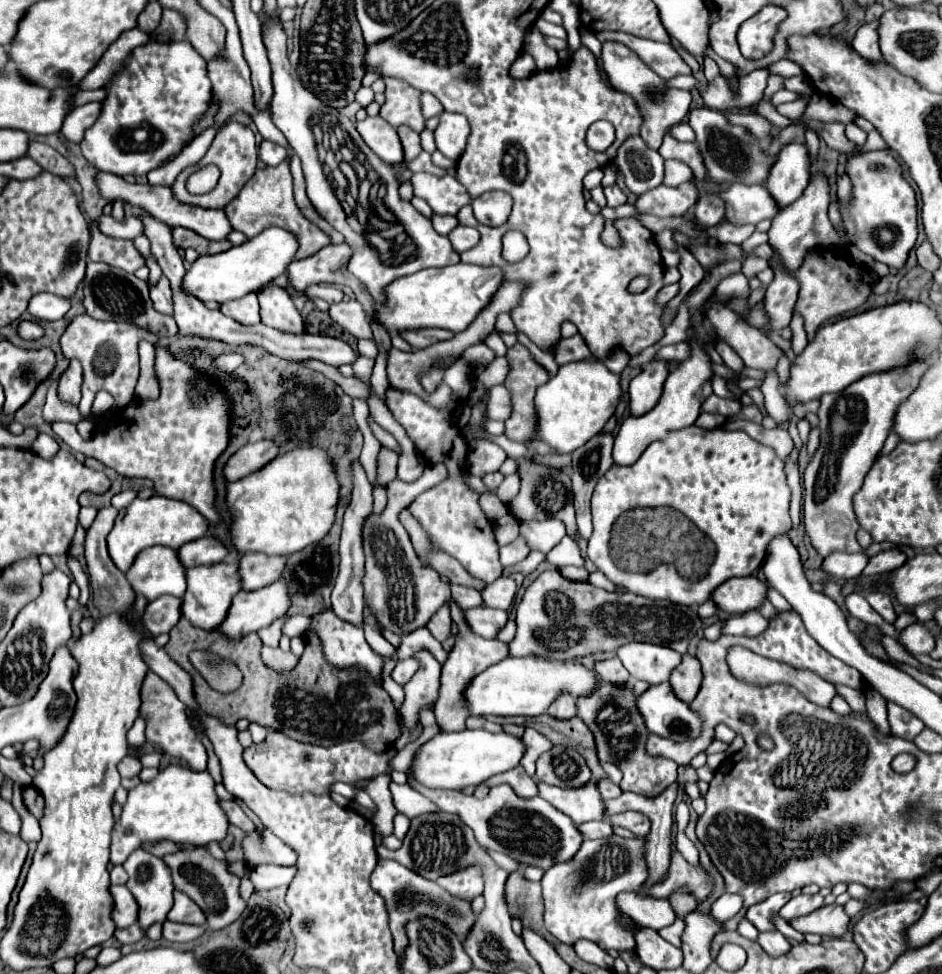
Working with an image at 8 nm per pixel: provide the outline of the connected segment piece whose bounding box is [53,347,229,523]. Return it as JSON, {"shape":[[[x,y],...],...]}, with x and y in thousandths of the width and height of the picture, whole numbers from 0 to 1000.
{"shape":[[[173,356],[165,360],[165,377],[171,393],[171,408],[167,412],[141,410],[135,420],[118,428],[116,438],[101,443],[94,453],[88,453],[75,434],[56,434],[56,443],[90,469],[105,471],[126,488],[160,492],[167,508],[192,512],[230,537],[232,527],[226,521],[226,477],[243,453],[243,414],[237,401],[228,399],[218,385],[209,387],[199,373]]]}

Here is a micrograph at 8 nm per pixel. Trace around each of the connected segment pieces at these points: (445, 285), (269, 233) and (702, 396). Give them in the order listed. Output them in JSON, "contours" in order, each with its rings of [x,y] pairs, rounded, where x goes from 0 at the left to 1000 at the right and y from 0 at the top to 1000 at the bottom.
{"contours":[[[[485,270],[475,274],[449,276],[445,280],[419,286],[413,295],[409,295],[409,311],[400,313],[398,328],[413,342],[426,342],[430,338],[447,336],[468,336],[487,342],[519,311],[532,291],[532,278],[523,274]]],[[[283,233],[277,241],[264,245],[254,254],[245,254],[243,258],[230,262],[213,262],[199,276],[192,289],[192,297],[213,309],[239,311],[241,307],[254,307],[264,299],[273,299],[283,289],[300,282],[305,278],[305,272],[311,268],[313,258],[315,245],[311,243],[311,239],[296,233]]],[[[734,352],[734,367],[729,371],[725,371],[717,381],[710,383],[708,391],[706,391],[706,401],[700,410],[700,414],[695,416],[693,422],[680,426],[680,428],[666,428],[659,432],[657,443],[653,447],[653,457],[651,457],[651,473],[653,477],[672,477],[680,465],[689,459],[689,455],[693,455],[695,451],[700,451],[704,445],[714,443],[714,440],[725,440],[738,434],[742,422],[744,422],[744,414],[757,403],[755,401],[755,369],[751,367],[751,362],[744,358],[744,354]]]]}

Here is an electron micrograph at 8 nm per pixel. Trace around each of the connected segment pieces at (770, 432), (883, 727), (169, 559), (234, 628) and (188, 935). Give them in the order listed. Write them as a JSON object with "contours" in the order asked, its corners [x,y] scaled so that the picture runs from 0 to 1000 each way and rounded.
{"contours":[[[[776,432],[770,438],[772,440],[789,440],[791,445],[795,445],[795,449],[804,451],[806,455],[810,455],[814,459],[821,459],[829,471],[835,471],[838,465],[842,463],[842,459],[844,459],[838,443],[827,440],[827,438],[812,440],[810,436],[801,436],[797,432]]],[[[918,707],[918,718],[920,718],[920,734],[927,740],[929,748],[935,755],[946,755],[944,740],[942,740],[942,720],[935,711],[929,707]]],[[[169,560],[152,564],[133,590],[141,607],[156,617],[171,611],[194,613],[196,609],[196,584],[186,564]]],[[[296,594],[286,603],[273,607],[254,607],[247,613],[239,640],[230,646],[239,654],[260,654],[260,650],[273,650],[298,636],[307,625],[305,601]]],[[[184,946],[173,948],[173,964],[182,968],[207,966],[215,960],[215,956],[218,956],[215,950],[196,950],[196,948],[184,948]]]]}

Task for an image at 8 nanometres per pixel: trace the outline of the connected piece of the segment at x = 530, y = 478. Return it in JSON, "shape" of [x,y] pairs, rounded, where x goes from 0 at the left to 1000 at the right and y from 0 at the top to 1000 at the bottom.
{"shape":[[[551,471],[551,488],[553,488],[553,504],[551,504],[551,533],[593,533],[600,537],[604,551],[608,551],[613,537],[610,537],[610,525],[608,525],[608,504],[606,504],[606,492],[604,486],[589,482],[589,479],[574,479],[570,475]]]}

